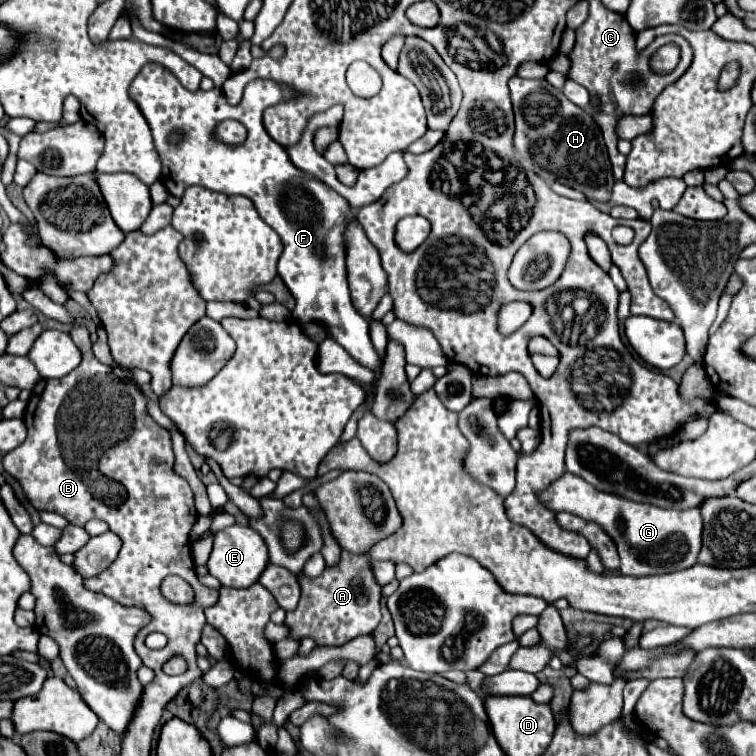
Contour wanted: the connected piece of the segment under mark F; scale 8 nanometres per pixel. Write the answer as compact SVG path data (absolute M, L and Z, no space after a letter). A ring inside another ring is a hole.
M145 65L145 69L131 83L129 93L135 99L135 103L139 105L141 113L145 115L145 119L147 119L151 131L153 131L153 143L155 143L155 149L157 149L157 153L161 157L161 163L163 163L161 183L169 189L169 193L175 195L175 197L183 197L183 191L187 187L199 185L199 181L201 181L201 187L205 187L205 189L225 193L225 195L243 195L243 197L251 199L253 205L257 205L255 209L257 209L259 217L269 227L273 227L279 233L281 241L283 241L283 253L281 253L279 263L277 263L277 273L281 275L287 289L291 291L291 295L297 301L297 305L293 309L293 319L301 321L301 323L323 321L329 327L331 337L339 345L343 345L345 351L359 365L367 367L369 371L377 371L377 367L381 365L381 357L379 357L379 353L375 351L375 347L369 339L369 321L355 311L355 307L351 305L351 299L349 299L349 289L347 289L343 231L345 231L347 223L355 217L353 209L349 207L349 203L341 195L337 195L333 189L329 189L325 183L321 183L319 179L309 177L307 173L293 167L286 149L275 143L267 132L264 132L263 123L261 123L263 111L267 107L273 107L281 101L296 98L299 93L293 87L289 87L285 83L277 83L273 79L255 79L245 87L241 103L239 105L229 105L219 89L211 89L211 91L201 91L199 89L197 93L189 93L161 65ZM225 119L235 119L241 125L245 125L247 139L241 145L223 143L215 135L217 125ZM175 129L185 133L185 139L177 147L167 143L167 135Z

